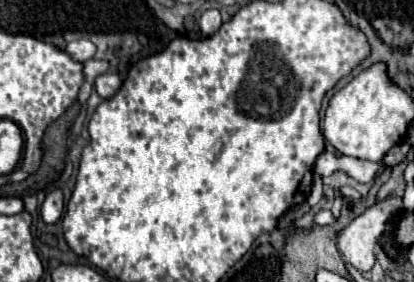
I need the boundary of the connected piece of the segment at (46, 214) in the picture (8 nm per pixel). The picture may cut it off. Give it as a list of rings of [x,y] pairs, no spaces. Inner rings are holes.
[[[59,188],[51,190],[41,206],[41,218],[47,222],[47,224],[53,224],[61,218],[63,214],[63,192]]]

